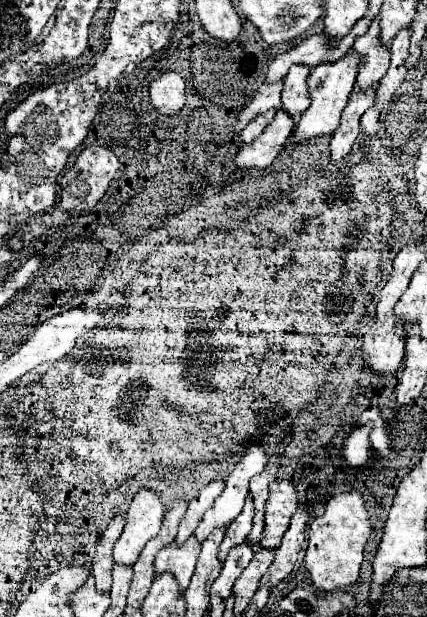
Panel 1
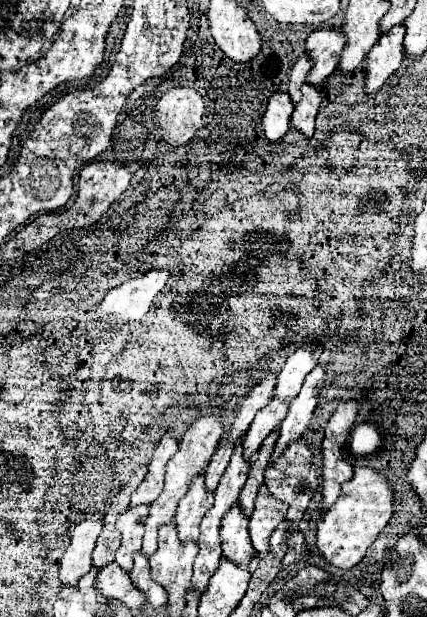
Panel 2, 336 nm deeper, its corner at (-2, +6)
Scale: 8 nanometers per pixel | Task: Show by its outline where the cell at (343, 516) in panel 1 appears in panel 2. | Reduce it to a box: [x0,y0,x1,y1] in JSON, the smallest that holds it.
[316,467,392,569]

